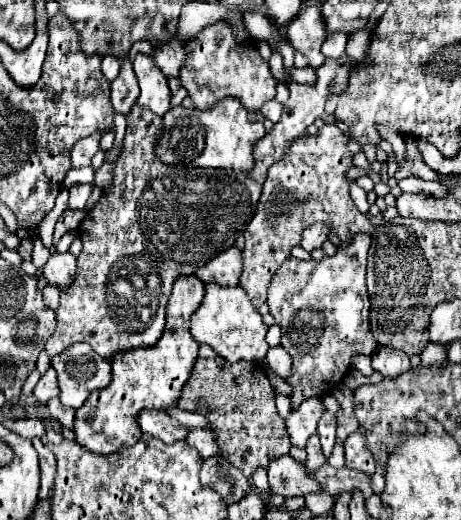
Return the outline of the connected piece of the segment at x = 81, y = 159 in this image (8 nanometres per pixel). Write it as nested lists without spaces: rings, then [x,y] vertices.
[[[95,133],[95,135],[97,135],[95,139],[81,139],[81,141],[77,141],[77,145],[73,145],[73,149],[71,149],[71,167],[73,169],[91,165],[93,155],[99,151],[101,133]]]

